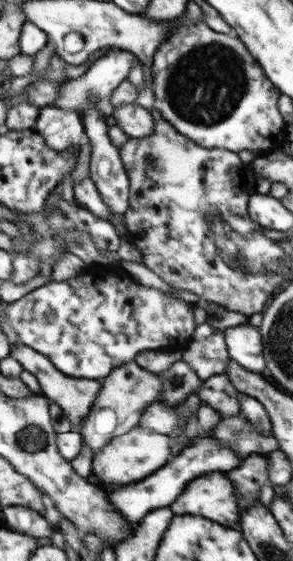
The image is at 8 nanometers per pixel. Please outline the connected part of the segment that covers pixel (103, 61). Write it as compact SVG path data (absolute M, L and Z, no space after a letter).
M124 49L118 50L118 52L111 50L98 60L94 60L88 71L77 79L78 82L72 83L70 80L65 80L60 86L60 96L56 98L56 102L52 102L52 106L66 109L66 111L76 111L82 116L82 111L86 107L92 107L96 103L100 113L108 117L114 112L114 107L109 100L110 95L113 94L114 90L117 90L118 86L121 86L121 82L128 78L131 69L137 65L142 66L143 70L148 69L148 67L142 65L140 58L134 53Z

